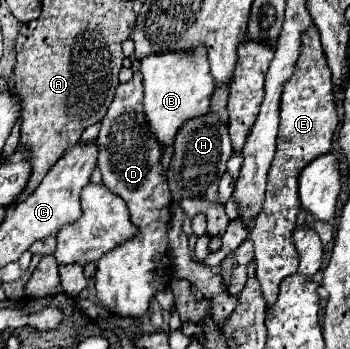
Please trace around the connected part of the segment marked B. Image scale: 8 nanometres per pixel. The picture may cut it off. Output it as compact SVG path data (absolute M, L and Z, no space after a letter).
M197 46L193 48L193 52L159 52L145 56L141 60L141 72L145 86L145 116L157 140L163 146L169 146L173 144L175 132L177 128L181 128L181 124L209 112L215 82L209 72L205 46Z

